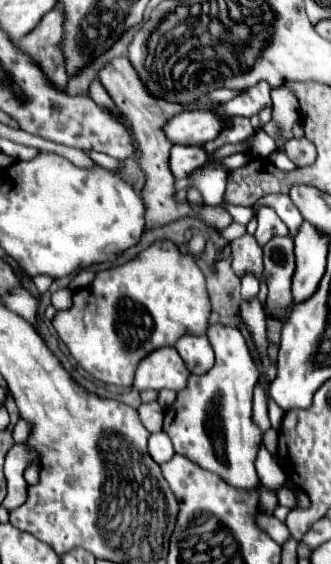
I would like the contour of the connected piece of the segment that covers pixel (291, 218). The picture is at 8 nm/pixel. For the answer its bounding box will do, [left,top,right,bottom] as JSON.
[253,195,303,237]

